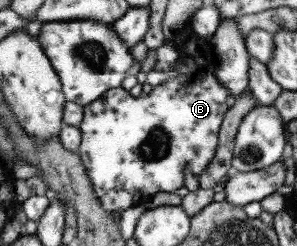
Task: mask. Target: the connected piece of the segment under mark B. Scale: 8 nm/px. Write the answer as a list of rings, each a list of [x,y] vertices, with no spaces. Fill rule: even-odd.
[[[191,22],[185,24],[172,40],[182,55],[182,65],[177,66],[180,75],[175,79],[153,86],[149,95],[144,97],[133,97],[129,90],[123,88],[110,89],[99,100],[84,107],[84,120],[80,127],[83,144],[79,155],[93,182],[96,196],[111,213],[121,213],[143,204],[155,193],[181,189],[185,185],[187,171],[200,177],[216,156],[220,125],[229,108],[228,93],[215,76],[215,56],[208,39],[198,38],[191,27]]]

